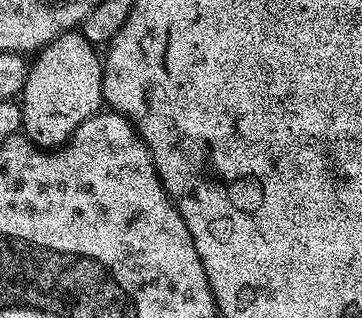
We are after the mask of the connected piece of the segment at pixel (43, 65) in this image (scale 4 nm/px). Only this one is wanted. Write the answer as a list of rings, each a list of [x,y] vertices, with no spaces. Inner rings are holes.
[[[74,30],[71,32],[65,33],[63,36],[57,36],[56,39],[51,41],[49,44],[46,44],[44,48],[40,49],[36,53],[35,59],[37,61],[32,61],[32,64],[29,67],[28,78],[25,80],[25,86],[21,91],[19,97],[19,103],[21,105],[21,126],[23,129],[23,135],[26,140],[31,144],[37,145],[38,148],[42,150],[57,150],[62,146],[65,146],[69,143],[69,140],[72,139],[75,134],[75,130],[79,130],[79,126],[83,126],[83,122],[87,122],[87,118],[91,118],[95,113],[102,111],[103,108],[103,74],[105,73],[103,67],[102,57],[97,56],[98,49],[91,42],[87,42],[87,38],[81,35],[80,31]]]

